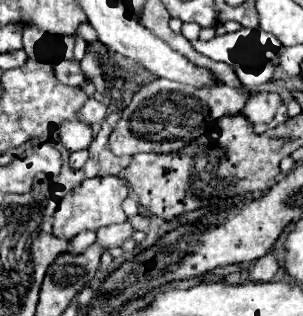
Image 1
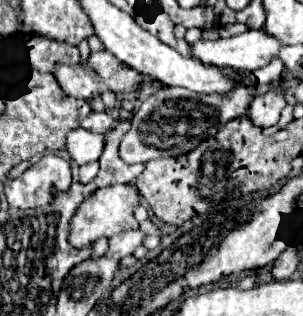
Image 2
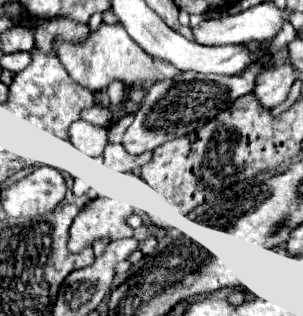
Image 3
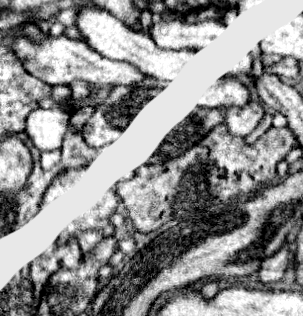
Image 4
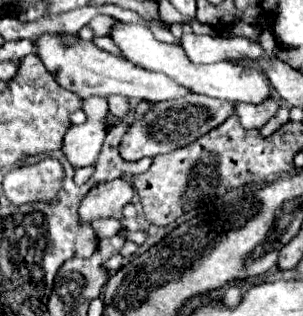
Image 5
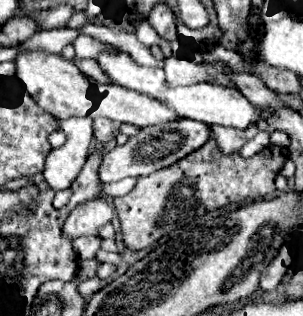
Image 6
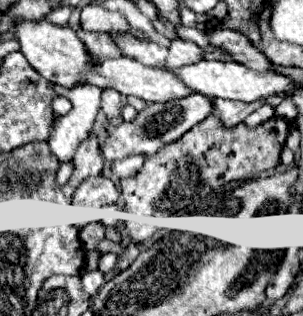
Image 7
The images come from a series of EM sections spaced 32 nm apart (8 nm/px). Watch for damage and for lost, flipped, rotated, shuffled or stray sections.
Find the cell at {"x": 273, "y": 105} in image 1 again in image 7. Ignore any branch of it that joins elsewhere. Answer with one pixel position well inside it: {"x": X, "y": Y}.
{"x": 232, "y": 113}

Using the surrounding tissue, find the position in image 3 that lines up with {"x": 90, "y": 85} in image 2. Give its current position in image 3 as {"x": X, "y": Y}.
{"x": 98, "y": 69}

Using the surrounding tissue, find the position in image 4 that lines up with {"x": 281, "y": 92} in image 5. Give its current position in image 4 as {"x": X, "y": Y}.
{"x": 264, "y": 100}

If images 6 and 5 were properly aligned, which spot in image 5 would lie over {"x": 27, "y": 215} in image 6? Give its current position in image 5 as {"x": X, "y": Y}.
{"x": 46, "y": 193}

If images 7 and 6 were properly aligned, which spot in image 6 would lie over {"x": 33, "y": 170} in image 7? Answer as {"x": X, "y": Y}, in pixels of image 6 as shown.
{"x": 27, "y": 203}

